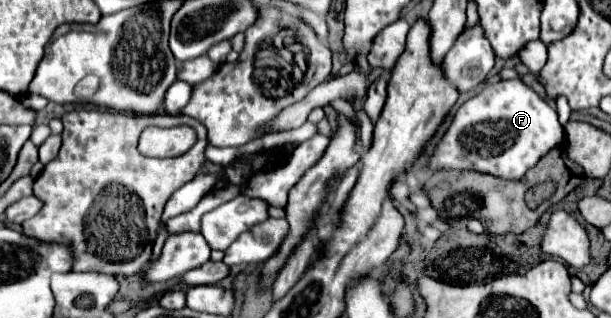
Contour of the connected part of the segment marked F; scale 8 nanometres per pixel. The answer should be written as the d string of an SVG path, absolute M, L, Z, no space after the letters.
M520 79L510 81L498 81L496 85L488 85L482 91L478 91L474 97L464 101L454 117L450 119L450 125L436 145L434 153L428 159L430 173L436 173L440 169L458 169L458 171L478 171L488 173L500 179L522 179L528 169L532 169L550 149L560 147L564 143L564 129L558 123L556 111L528 85L524 85Z

